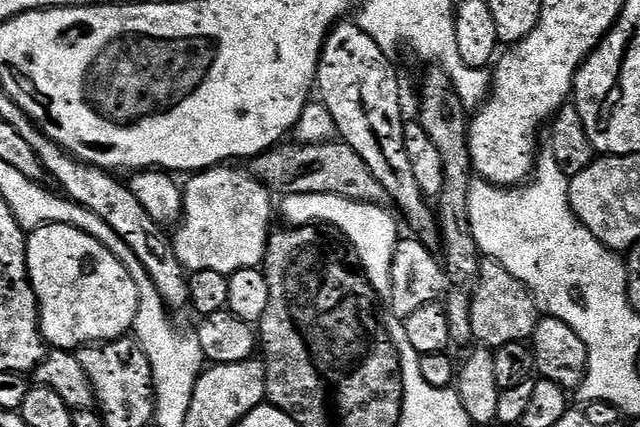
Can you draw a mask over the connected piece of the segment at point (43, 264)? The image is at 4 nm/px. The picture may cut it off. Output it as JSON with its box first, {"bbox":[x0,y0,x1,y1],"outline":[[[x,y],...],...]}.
{"bbox":[27,224,139,352],"outline":[[[49,224],[30,231],[27,271],[39,301],[39,327],[48,347],[75,352],[132,333],[139,299],[137,284],[125,264],[84,230]]]}

